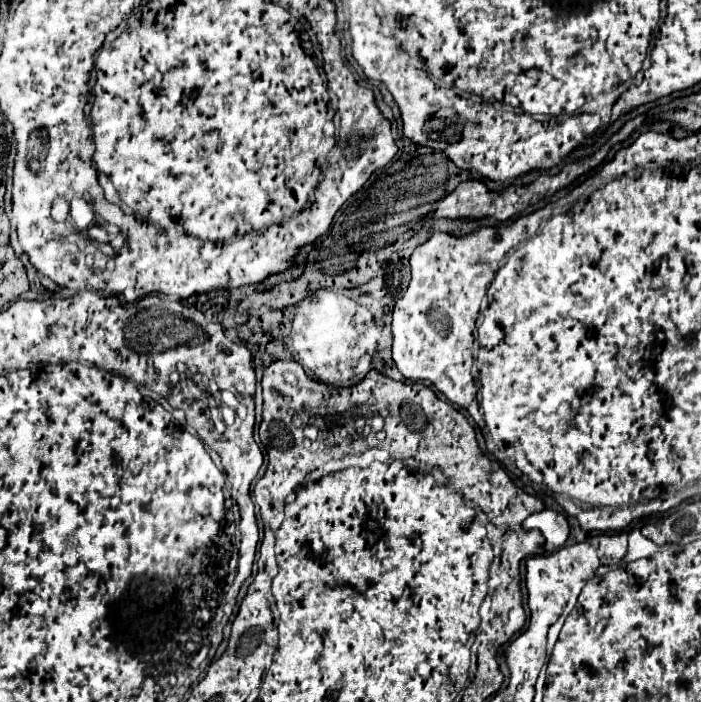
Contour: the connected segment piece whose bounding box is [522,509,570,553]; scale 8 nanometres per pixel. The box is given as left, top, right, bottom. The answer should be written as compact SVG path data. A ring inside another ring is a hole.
M546 509L546 511L540 511L540 513L532 513L524 519L522 527L526 531L532 531L532 529L538 529L544 539L546 539L546 545L544 549L548 553L560 549L566 539L568 539L568 533L570 533L570 527L568 527L568 521L562 513L558 511L552 511L552 509Z

